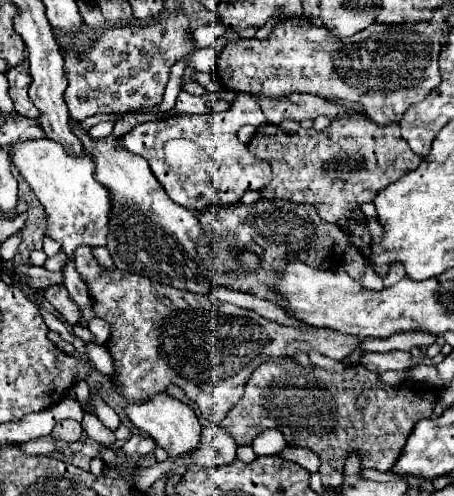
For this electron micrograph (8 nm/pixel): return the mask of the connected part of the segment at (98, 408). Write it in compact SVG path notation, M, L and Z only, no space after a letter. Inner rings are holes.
M91 392L91 402L93 402L93 406L95 406L95 416L97 416L109 430L115 432L115 430L119 428L119 416L115 414L115 410L109 408L97 392Z

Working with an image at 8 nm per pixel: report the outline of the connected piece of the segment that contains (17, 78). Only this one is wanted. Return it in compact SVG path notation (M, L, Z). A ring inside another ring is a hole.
M15 66L7 70L7 78L9 78L9 96L15 104L15 110L27 118L39 118L39 110L35 108L35 104L27 94L31 86L31 74L27 72L27 68Z

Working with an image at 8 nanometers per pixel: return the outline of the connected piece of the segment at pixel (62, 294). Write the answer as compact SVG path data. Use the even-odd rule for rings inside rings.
M49 286L49 288L45 288L43 296L51 302L51 306L53 306L69 324L75 324L77 318L81 318L79 306L71 300L67 288L63 288L63 286Z

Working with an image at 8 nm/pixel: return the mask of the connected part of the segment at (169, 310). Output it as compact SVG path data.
M89 246L75 248L73 256L79 276L89 286L95 316L111 324L109 352L119 374L117 392L131 404L139 404L163 392L169 384L177 384L211 424L219 424L227 416L243 396L253 370L269 358L293 358L297 350L305 354L319 350L323 356L343 360L355 348L361 348L361 352L393 352L423 344L429 346L437 340L435 334L427 332L399 332L379 340L357 338L335 330L299 330L269 322L253 310L213 302L203 294L177 290L145 276L117 268L103 272Z

